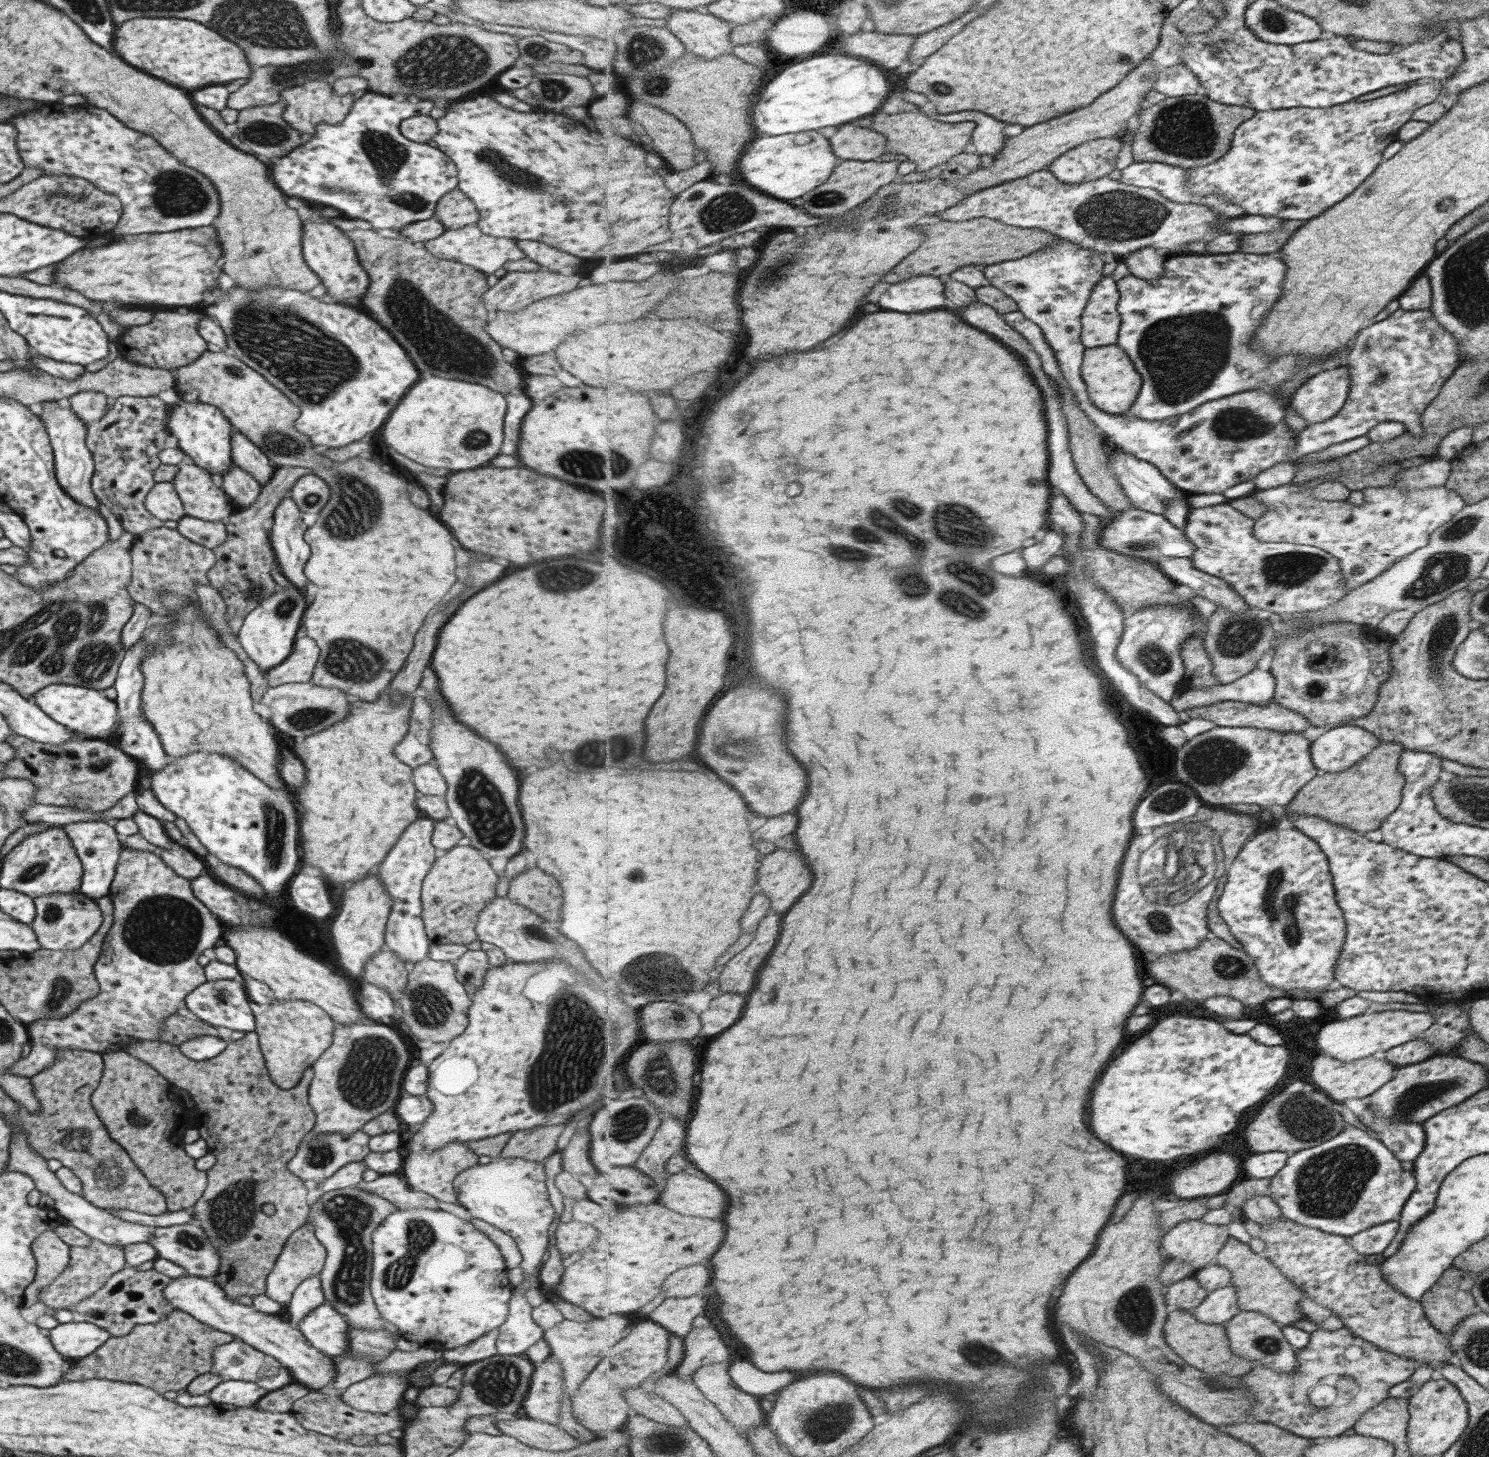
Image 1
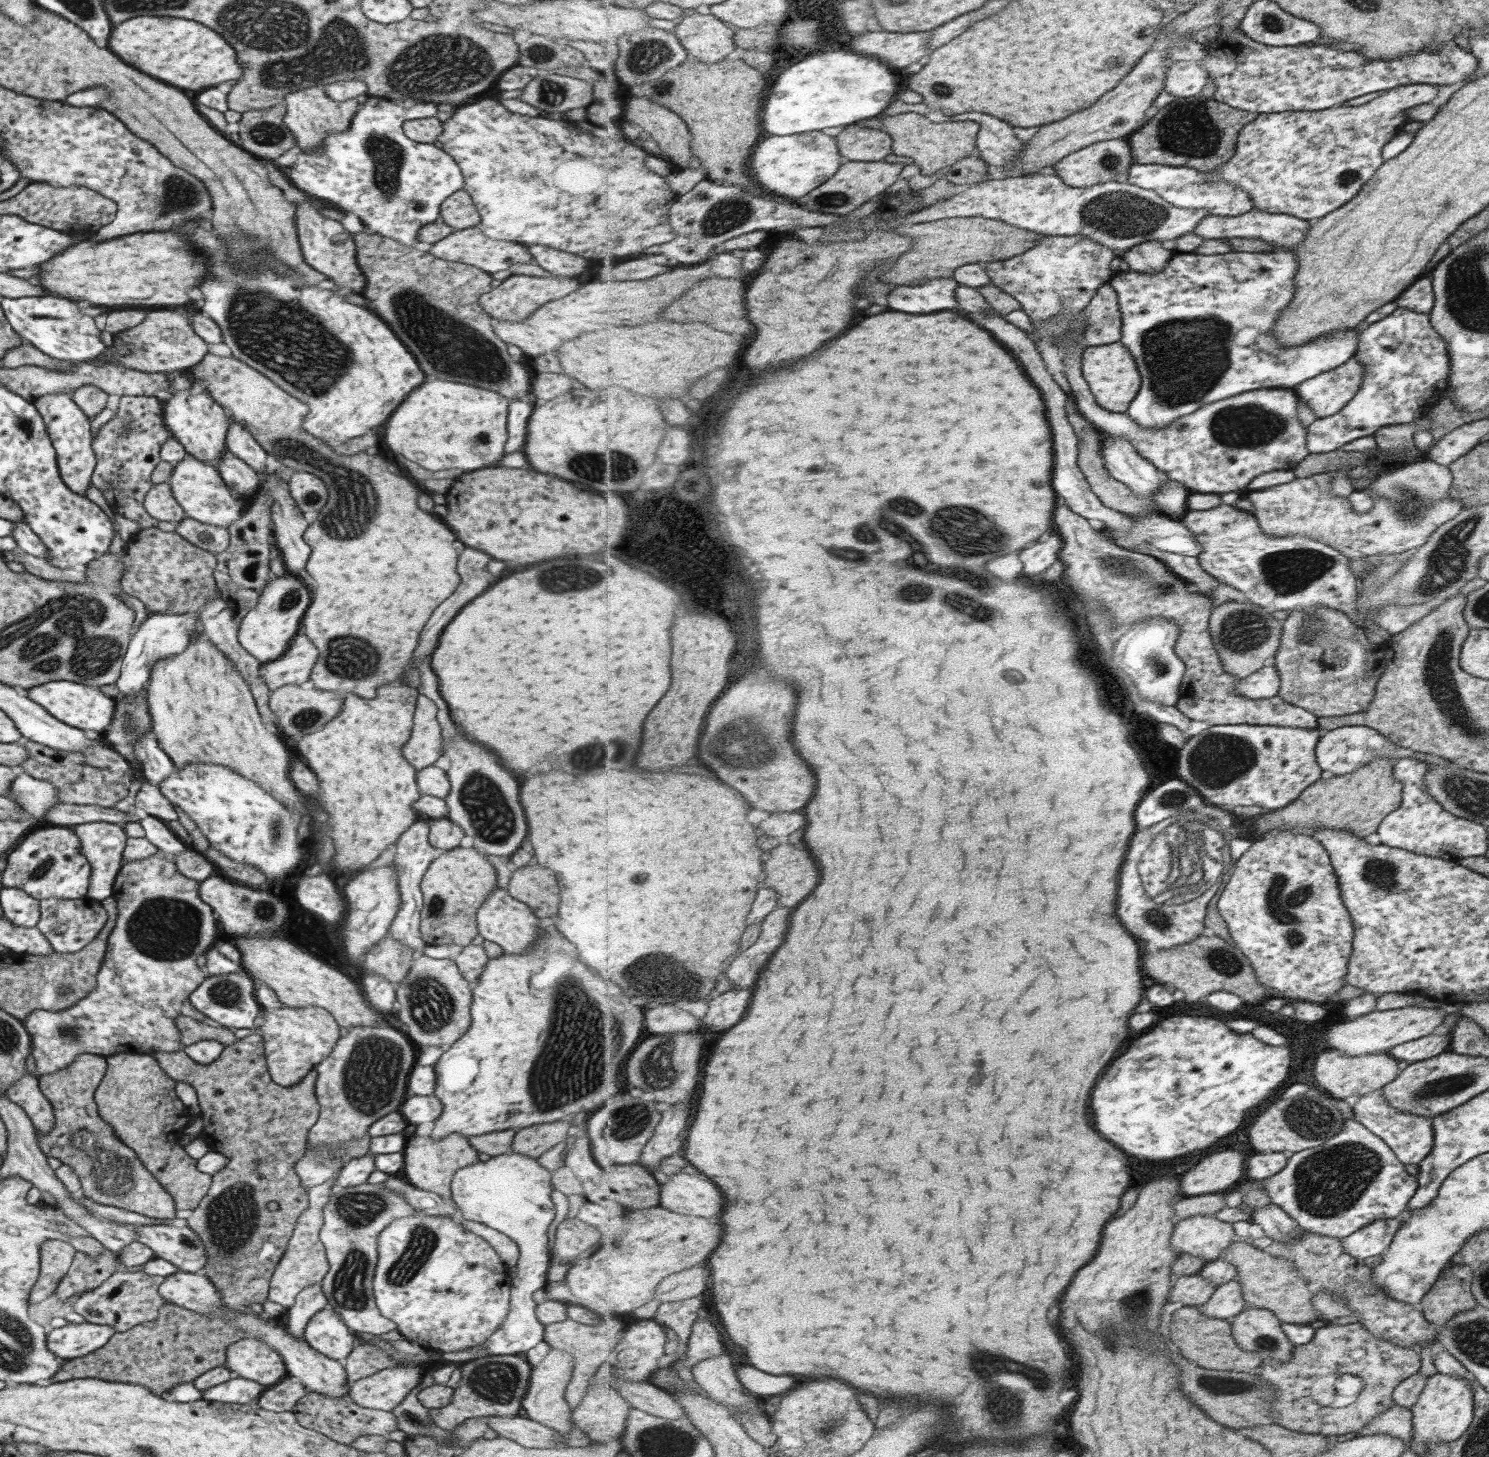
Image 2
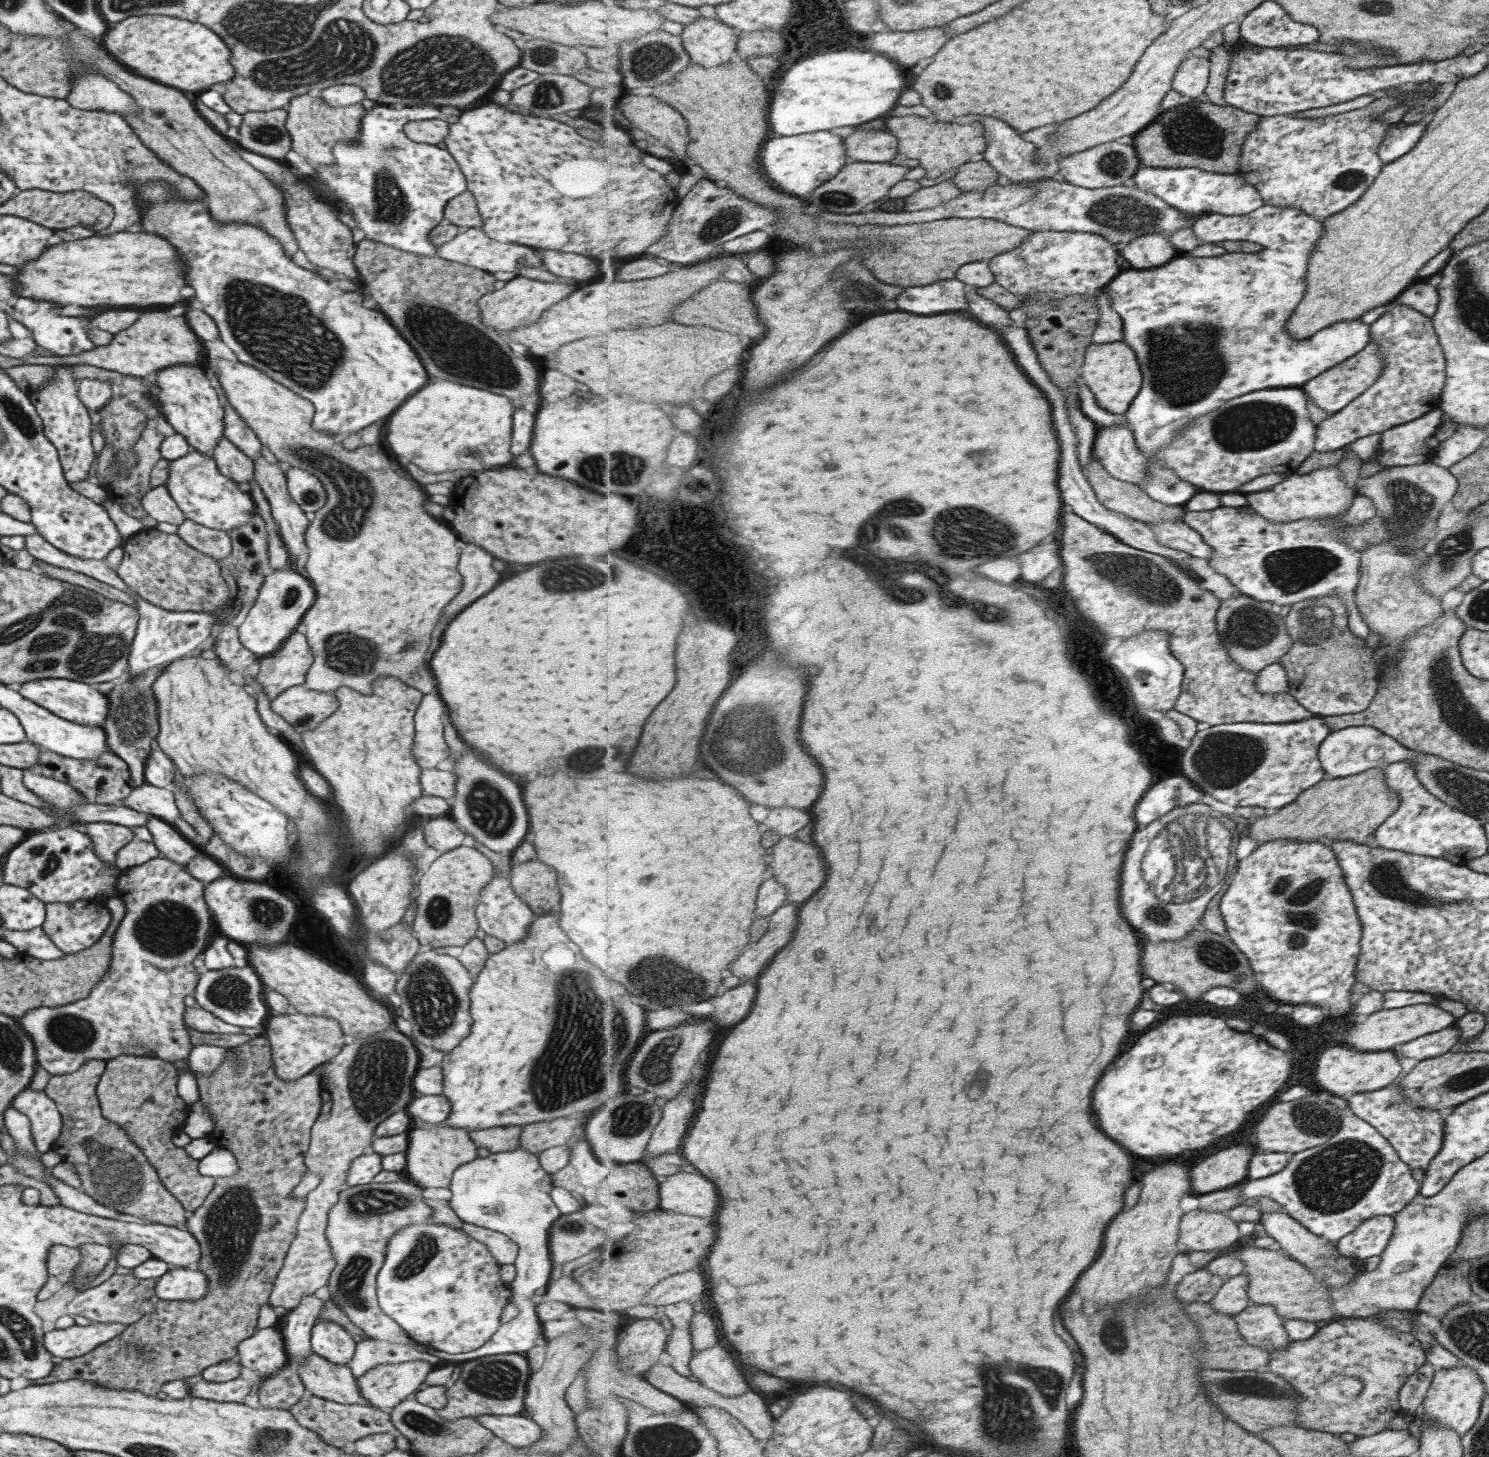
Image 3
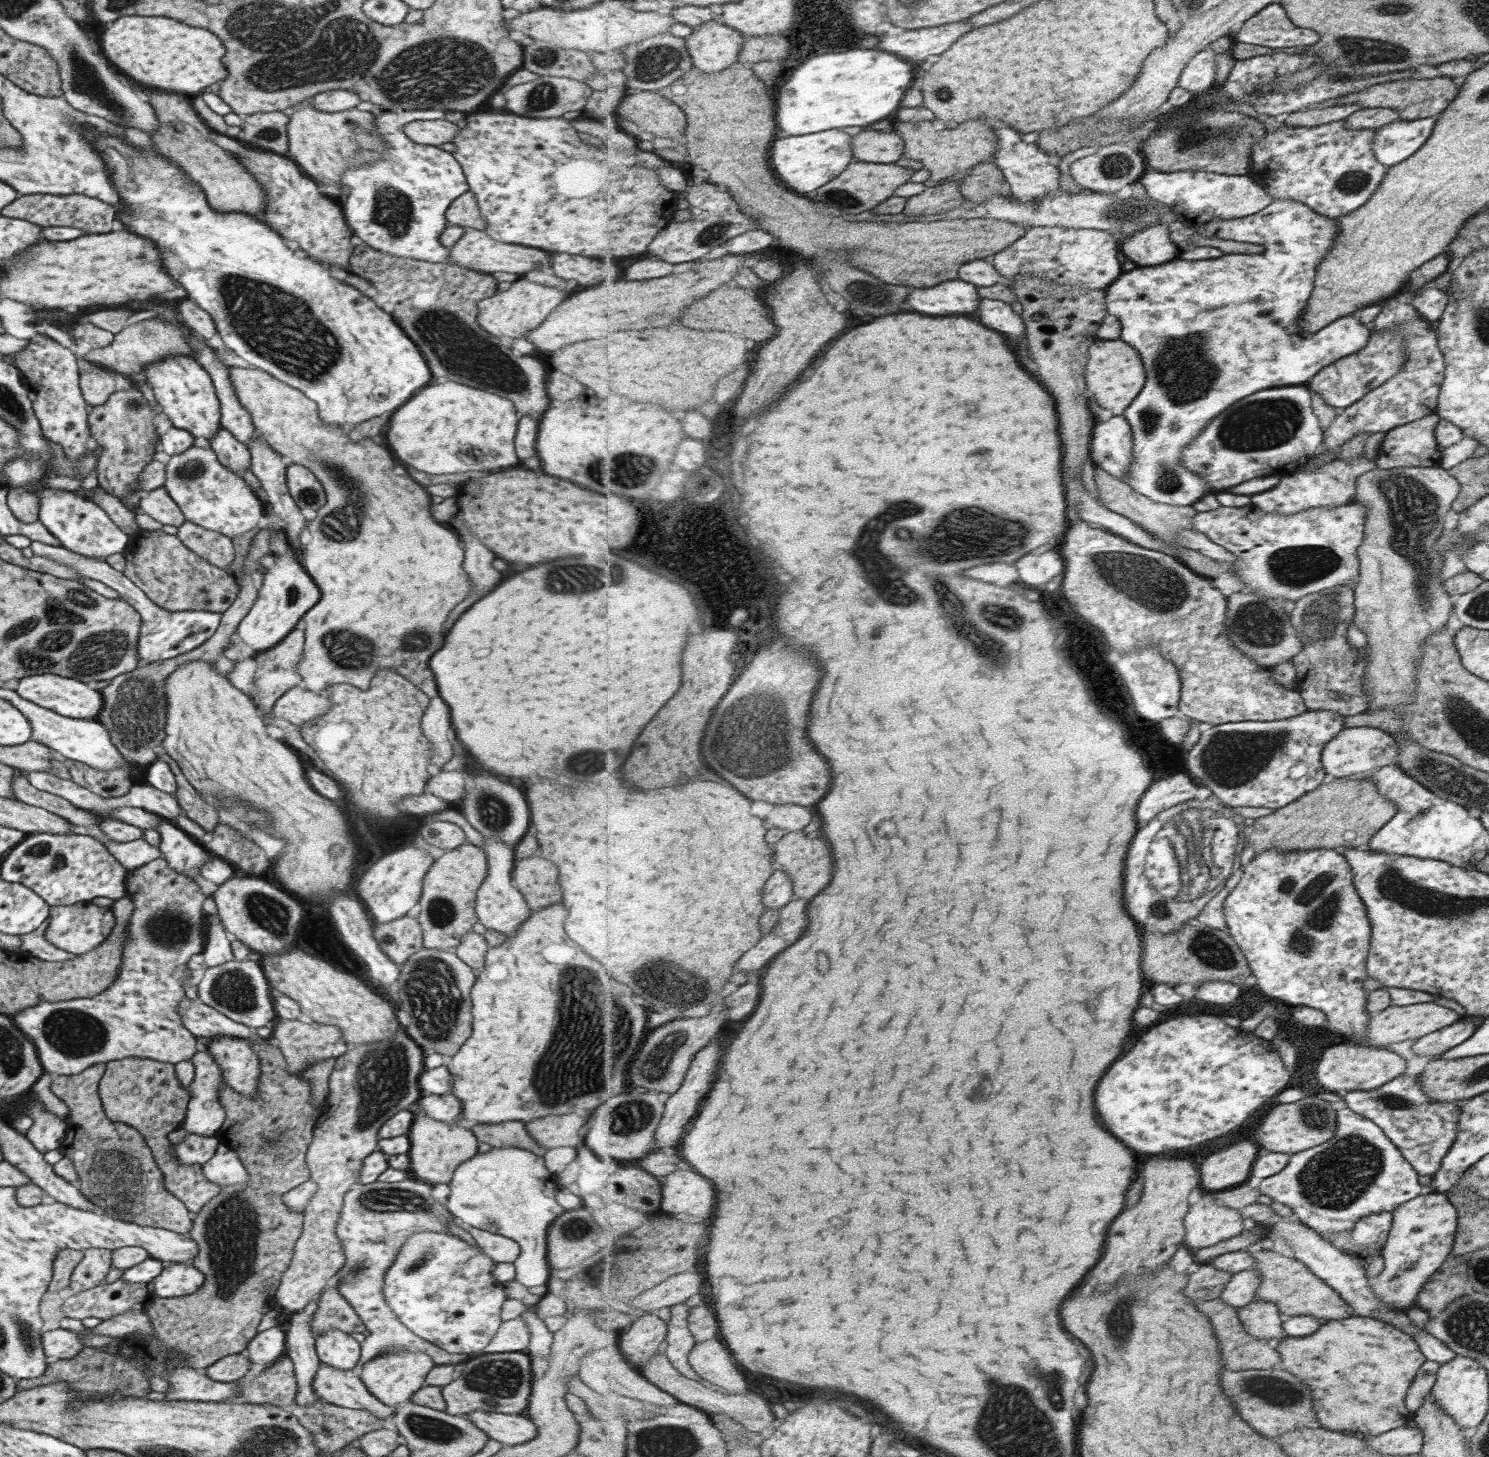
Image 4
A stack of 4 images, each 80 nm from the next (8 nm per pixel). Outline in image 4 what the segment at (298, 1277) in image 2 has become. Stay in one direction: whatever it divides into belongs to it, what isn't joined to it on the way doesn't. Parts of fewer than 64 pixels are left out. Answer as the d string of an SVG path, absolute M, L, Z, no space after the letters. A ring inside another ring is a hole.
M397 1034L389 1040L351 1046L341 1056L336 1057L332 1071L329 1073L328 1096L324 1100L324 1109L313 1121L312 1139L304 1154L304 1161L310 1174L308 1178L316 1184L315 1195L309 1199L304 1209L301 1235L295 1241L293 1257L289 1261L287 1270L281 1274L273 1296L281 1309L287 1309L289 1312L303 1310L312 1300L315 1300L317 1293L325 1286L325 1282L343 1267L342 1246L335 1236L335 1223L343 1207L343 1195L358 1182L362 1160L377 1150L378 1128L396 1112L413 1107L421 1097L418 1076L425 1069L424 1055L425 1051L413 1040L403 1034Z

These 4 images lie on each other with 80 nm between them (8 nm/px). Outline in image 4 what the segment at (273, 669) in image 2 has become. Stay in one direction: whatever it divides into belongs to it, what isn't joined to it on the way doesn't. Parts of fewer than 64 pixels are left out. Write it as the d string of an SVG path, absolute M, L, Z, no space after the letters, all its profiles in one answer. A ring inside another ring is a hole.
M304 624L295 625L278 643L266 651L254 654L256 669L252 678L249 694L256 709L262 717L271 716L272 706L284 692L295 687L300 682L300 676L296 673L296 664L302 653L304 643Z

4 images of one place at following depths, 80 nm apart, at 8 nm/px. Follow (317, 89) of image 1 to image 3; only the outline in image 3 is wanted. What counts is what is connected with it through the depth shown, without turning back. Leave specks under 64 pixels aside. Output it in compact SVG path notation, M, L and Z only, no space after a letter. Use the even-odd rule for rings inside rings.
M315 90L301 96L292 96L287 105L284 129L290 138L290 149L299 154L312 169L334 164L332 148L338 142L354 142L358 139L360 120L366 113L360 104L333 108L325 104Z

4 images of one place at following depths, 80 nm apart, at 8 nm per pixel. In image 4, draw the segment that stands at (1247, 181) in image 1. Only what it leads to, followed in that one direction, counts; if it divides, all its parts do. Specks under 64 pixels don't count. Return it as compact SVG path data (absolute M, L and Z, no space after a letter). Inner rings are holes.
M1345 120L1313 127L1287 127L1283 123L1279 129L1267 131L1266 137L1254 146L1254 152L1252 152L1254 162L1252 162L1252 171L1249 175L1266 188L1272 200L1287 198L1300 201L1314 213L1332 219L1341 217L1363 207L1385 178L1388 168L1382 165L1373 153L1375 132L1377 128L1351 129L1345 125Z

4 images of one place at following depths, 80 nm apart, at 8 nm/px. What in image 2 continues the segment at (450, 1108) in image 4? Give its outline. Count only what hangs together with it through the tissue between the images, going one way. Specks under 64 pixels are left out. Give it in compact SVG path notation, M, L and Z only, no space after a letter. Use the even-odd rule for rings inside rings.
M435 1095L405 1096L399 1106L399 1114L407 1122L409 1130L423 1122L434 1122L441 1114L442 1104L435 1100Z

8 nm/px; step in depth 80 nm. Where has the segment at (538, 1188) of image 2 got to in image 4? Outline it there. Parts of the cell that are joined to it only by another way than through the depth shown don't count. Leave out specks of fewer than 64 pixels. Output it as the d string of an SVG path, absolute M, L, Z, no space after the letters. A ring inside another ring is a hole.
M491 1147L489 1151L476 1153L470 1159L458 1164L448 1182L449 1196L445 1209L458 1219L461 1224L475 1229L497 1234L513 1240L519 1247L518 1258L512 1263L514 1279L527 1289L534 1286L546 1285L550 1274L546 1258L547 1229L553 1220L564 1210L553 1198L559 1188L556 1174L549 1172L543 1164L541 1154L535 1154L522 1148ZM520 1318L511 1321L501 1322L498 1334L491 1339L485 1348L479 1352L465 1354L477 1356L482 1354L493 1354L502 1352L525 1352L529 1342L529 1331Z

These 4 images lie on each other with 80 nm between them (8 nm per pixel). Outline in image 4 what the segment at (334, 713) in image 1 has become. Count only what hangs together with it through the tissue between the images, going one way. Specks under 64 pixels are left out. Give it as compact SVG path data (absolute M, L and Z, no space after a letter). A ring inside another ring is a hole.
M296 685L277 698L272 706L271 716L300 727L307 720L323 716L330 706L331 703L325 694L314 693Z

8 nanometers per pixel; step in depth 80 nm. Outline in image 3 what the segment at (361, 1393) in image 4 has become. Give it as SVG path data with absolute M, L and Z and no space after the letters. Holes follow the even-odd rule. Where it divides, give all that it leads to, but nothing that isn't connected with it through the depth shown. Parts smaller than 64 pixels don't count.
M286 1348L285 1352L287 1364L296 1370L308 1394L339 1404L370 1406L361 1396L356 1378L346 1364L333 1364L313 1352L306 1358L290 1360Z

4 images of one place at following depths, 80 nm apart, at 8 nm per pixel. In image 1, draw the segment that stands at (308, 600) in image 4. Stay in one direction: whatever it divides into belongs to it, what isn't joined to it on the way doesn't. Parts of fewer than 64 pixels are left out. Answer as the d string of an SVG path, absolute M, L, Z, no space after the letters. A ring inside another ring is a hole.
M289 582L281 588L277 585L265 600L243 617L236 640L242 646L243 652L259 667L260 672L268 671L287 658L294 639L301 633L300 620L304 608L302 592Z

